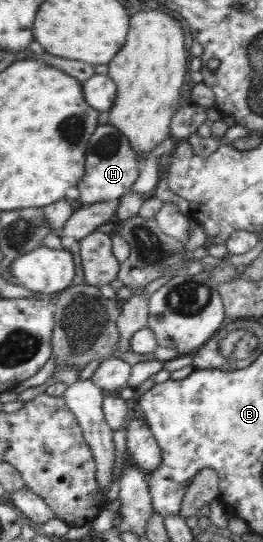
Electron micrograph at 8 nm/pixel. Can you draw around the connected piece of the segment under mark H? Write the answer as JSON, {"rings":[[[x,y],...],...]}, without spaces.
{"rings":[[[100,125],[90,139],[90,147],[86,154],[85,176],[78,183],[78,204],[95,204],[99,202],[121,199],[129,193],[140,174],[140,168],[146,162],[146,156],[136,152],[129,140],[115,126]]]}

